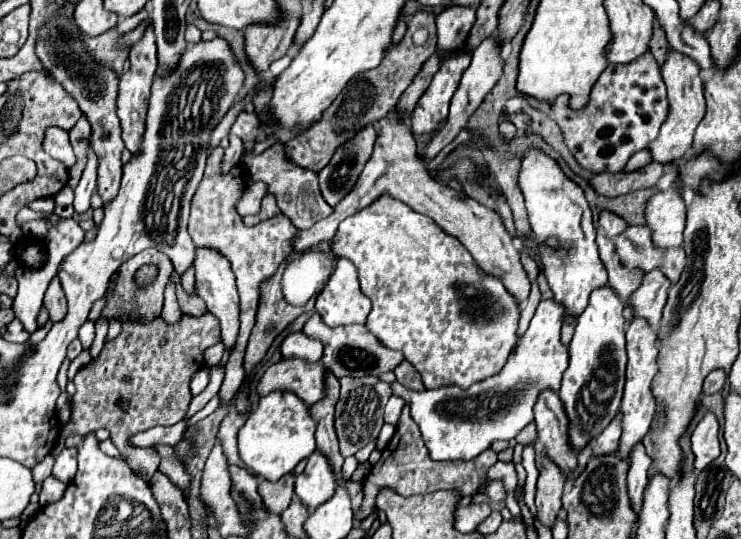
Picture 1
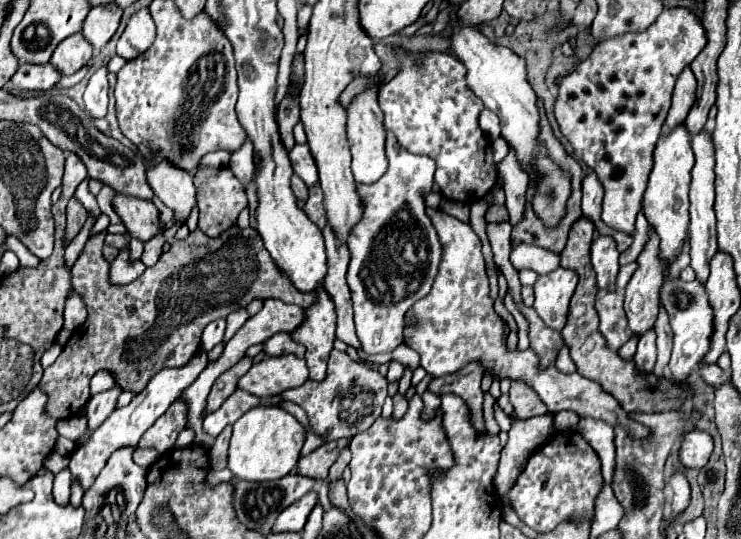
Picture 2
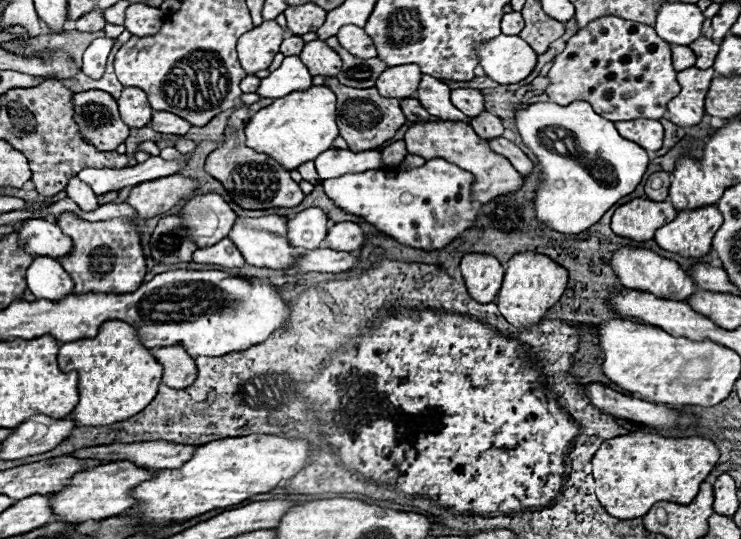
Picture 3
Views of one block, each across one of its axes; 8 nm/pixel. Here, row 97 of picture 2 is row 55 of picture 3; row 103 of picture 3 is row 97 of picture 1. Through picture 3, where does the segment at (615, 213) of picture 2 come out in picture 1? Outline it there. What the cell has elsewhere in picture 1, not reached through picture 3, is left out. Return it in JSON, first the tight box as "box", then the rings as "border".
{"box":[550,50,668,174],"border":[[[648,50],[632,64],[608,64],[604,74],[600,74],[592,86],[584,108],[568,108],[568,96],[558,96],[550,104],[550,114],[560,126],[566,146],[582,168],[594,174],[622,174],[630,156],[646,148],[658,136],[660,124],[664,124],[668,114],[666,96],[660,66]]]}

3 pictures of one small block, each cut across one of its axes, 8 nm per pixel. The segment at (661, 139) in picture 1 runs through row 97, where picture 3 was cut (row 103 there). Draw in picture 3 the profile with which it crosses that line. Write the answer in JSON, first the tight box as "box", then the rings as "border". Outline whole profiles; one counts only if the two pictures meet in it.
{"box":[668,66,716,128],"border":[[[696,66],[678,72],[682,92],[668,102],[670,122],[674,122],[680,128],[700,124],[704,116],[704,98],[714,76],[716,72],[712,68],[700,70]]]}

